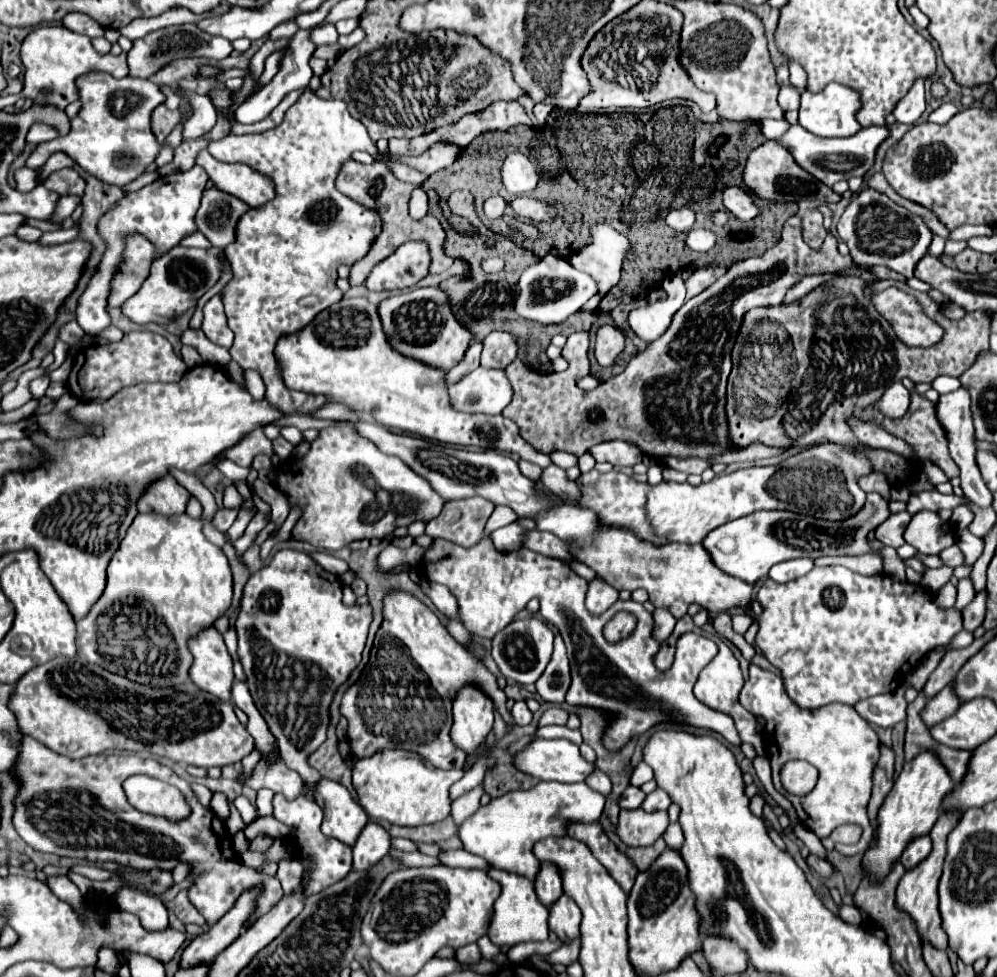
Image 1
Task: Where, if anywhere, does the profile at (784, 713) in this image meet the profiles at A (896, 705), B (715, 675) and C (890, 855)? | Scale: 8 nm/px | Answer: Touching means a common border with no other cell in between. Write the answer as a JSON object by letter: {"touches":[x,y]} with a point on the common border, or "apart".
{"A":{"touches":[861,716]},"B":{"touches":[742,704]},"C":{"touches":[870,843]}}

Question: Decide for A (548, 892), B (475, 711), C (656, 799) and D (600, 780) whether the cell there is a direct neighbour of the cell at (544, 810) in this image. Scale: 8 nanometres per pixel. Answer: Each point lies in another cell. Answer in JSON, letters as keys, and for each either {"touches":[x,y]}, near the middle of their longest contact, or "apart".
{"A":{"touches":[538,871]},"B":"apart","C":"apart","D":{"touches":[593,789]}}

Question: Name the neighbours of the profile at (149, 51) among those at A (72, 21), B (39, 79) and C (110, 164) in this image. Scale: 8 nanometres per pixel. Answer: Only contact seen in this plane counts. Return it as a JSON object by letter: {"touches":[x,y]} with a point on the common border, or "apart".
{"A":"apart","B":{"touches":[127,64]},"C":{"touches":[137,77]}}

